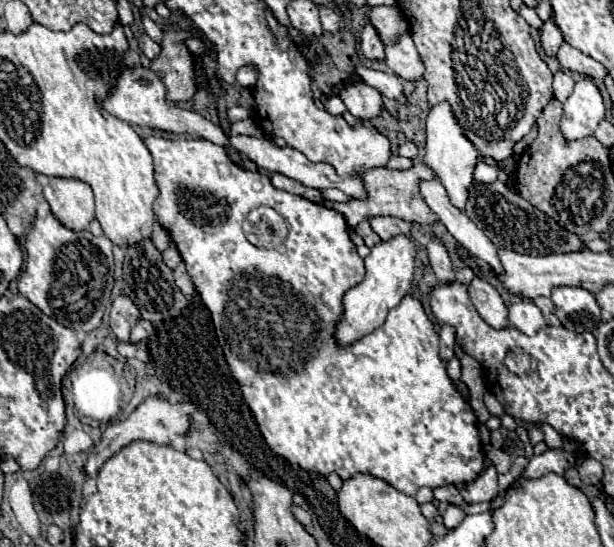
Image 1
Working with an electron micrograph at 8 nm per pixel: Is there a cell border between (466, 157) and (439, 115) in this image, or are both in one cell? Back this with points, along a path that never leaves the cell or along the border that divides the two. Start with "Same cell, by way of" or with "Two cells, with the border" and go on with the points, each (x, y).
Same cell, by way of (450, 136)

